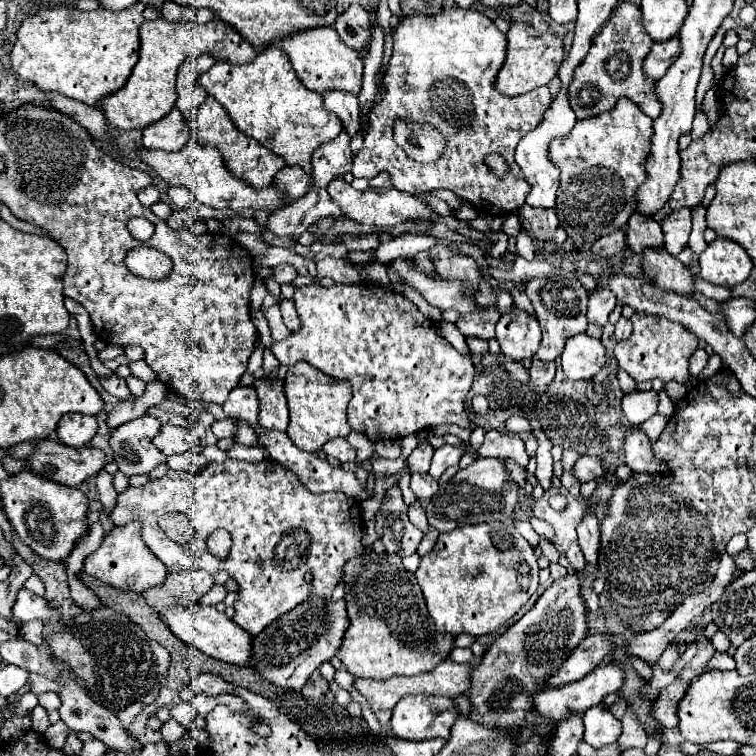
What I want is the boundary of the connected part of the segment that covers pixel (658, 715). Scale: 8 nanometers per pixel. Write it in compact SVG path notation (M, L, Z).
M674 681L668 687L664 687L658 695L658 699L652 703L650 707L650 715L656 719L658 727L676 727L678 725L678 717L676 717L676 705L678 701L684 697L688 689L688 683L684 681Z

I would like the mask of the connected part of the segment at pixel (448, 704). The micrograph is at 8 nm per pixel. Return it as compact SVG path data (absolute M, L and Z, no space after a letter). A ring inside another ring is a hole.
M406 695L406 699L396 703L390 721L394 737L408 741L426 739L426 729L444 709L454 709L454 701L434 695Z

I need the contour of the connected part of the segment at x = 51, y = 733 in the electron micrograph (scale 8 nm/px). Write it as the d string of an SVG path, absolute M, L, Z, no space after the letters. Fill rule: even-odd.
M59 720L55 724L51 724L43 734L45 743L56 750L62 750L67 737L69 729L66 724Z

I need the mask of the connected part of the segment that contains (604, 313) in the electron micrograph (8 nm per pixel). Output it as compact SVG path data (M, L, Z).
M594 291L588 297L588 321L596 323L596 325L606 325L608 323L608 315L616 305L616 297L612 291Z

